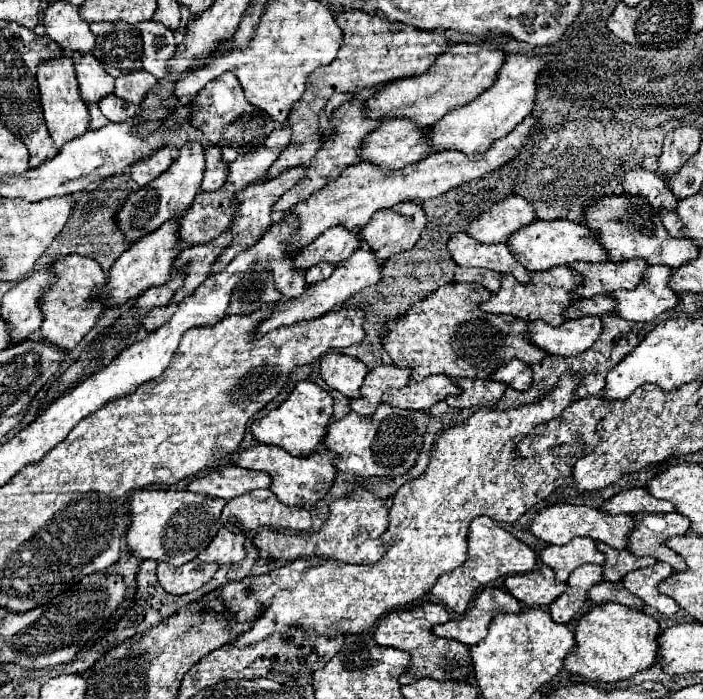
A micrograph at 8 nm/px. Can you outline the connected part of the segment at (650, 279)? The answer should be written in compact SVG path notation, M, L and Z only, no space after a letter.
M649 266L637 288L613 292L617 300L615 314L633 322L651 322L659 314L675 308L681 298L669 288L669 280L669 266Z

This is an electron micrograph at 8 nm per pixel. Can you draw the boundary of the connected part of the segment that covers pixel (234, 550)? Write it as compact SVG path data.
M221 528L217 536L211 540L211 544L197 558L201 562L233 564L241 562L245 556L245 534L233 534L227 528Z

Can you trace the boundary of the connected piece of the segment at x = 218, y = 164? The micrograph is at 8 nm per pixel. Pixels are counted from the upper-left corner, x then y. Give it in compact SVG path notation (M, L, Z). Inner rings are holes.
M209 146L205 150L205 160L207 160L207 168L201 182L201 190L213 192L221 188L221 184L225 184L225 176L229 176L229 164L221 158L221 148L217 146Z

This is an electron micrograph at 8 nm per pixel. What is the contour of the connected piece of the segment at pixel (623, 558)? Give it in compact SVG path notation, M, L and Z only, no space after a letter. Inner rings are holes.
M599 542L597 548L607 558L603 564L603 578L609 582L621 582L627 572L637 570L637 568L647 568L657 562L655 558L637 558L637 556L629 554L627 550L615 550L603 542Z

